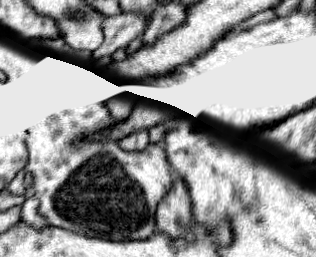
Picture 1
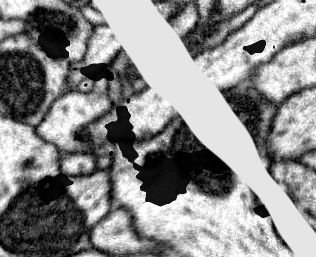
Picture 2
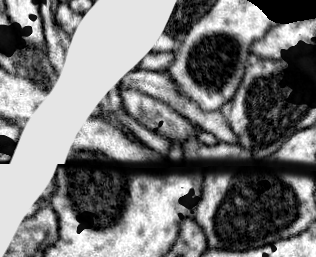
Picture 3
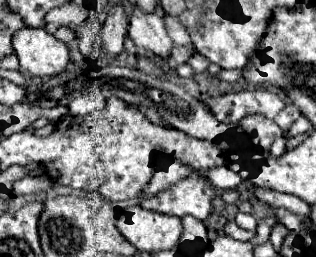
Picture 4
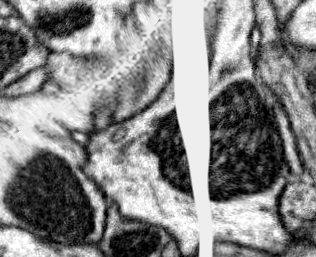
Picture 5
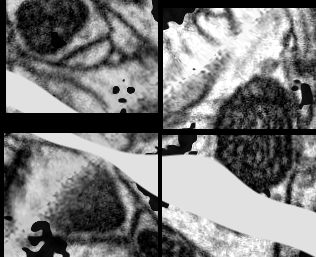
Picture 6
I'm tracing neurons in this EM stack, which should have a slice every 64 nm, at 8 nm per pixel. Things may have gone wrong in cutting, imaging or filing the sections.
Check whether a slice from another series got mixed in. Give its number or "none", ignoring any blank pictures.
4

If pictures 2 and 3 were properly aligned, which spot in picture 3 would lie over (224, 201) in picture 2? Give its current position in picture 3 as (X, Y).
(98, 230)

